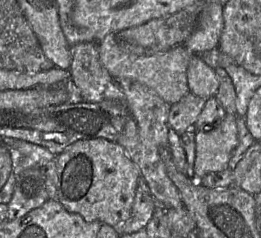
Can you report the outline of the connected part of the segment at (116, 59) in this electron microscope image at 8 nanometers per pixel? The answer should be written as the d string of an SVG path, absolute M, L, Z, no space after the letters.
M109 33L99 41L99 56L102 65L110 74L129 78L144 85L170 105L177 103L190 92L187 68L193 53L187 49L184 43L161 53L138 56L122 50L116 41L116 33Z

